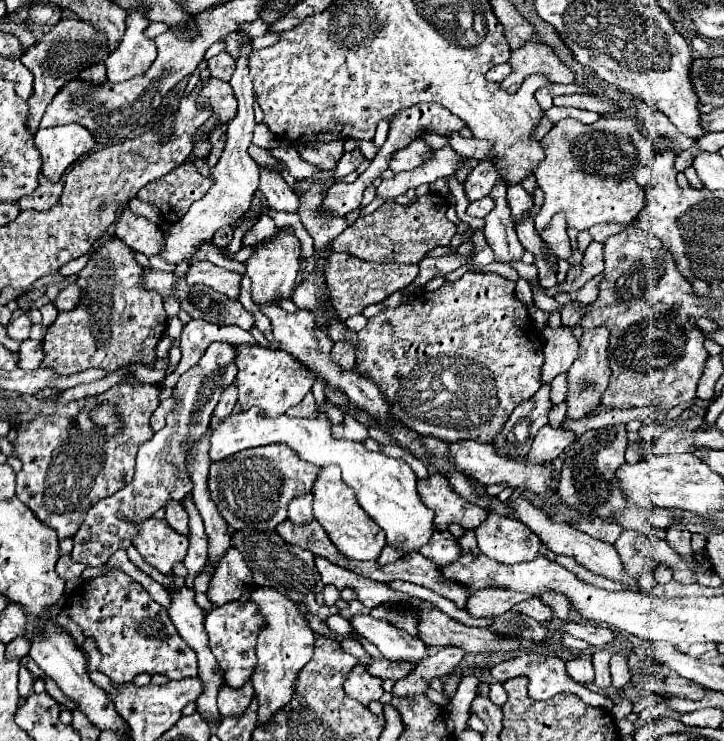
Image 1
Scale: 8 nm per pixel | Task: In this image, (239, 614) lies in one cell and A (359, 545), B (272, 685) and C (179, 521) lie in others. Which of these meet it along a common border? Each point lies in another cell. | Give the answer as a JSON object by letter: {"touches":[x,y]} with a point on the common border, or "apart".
{"A":"apart","B":{"touches":[257,636]},"C":"apart"}

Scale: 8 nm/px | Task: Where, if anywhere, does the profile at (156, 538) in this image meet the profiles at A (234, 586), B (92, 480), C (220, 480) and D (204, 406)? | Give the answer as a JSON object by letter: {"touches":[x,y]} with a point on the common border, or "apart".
{"A":"apart","B":"apart","C":"apart","D":{"touches":[137,528]}}

